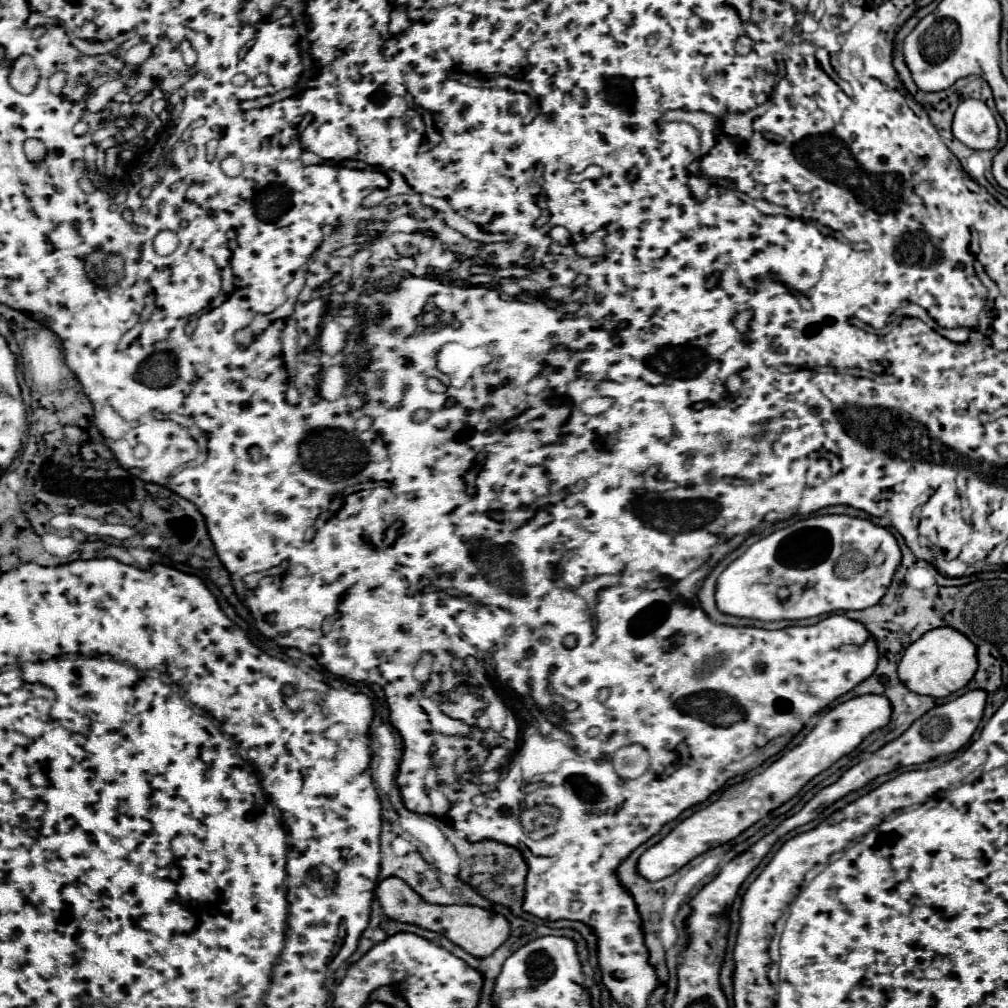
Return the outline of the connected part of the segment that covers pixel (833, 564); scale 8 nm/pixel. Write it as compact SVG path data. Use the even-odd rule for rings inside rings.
M849 515L809 517L759 539L737 557L717 579L717 607L759 621L867 609L887 593L899 565L901 549L885 527Z

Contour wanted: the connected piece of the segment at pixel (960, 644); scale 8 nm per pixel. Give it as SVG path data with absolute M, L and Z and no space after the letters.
M937 627L927 631L921 639L909 645L909 665L913 671L913 693L931 695L931 697L949 697L951 693L963 689L975 675L977 647L969 643L965 635L961 635L953 627Z

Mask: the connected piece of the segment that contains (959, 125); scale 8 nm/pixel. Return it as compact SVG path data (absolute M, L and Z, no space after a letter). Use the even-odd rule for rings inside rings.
M965 99L957 107L953 135L975 151L993 151L999 145L999 125L991 109L979 99Z

